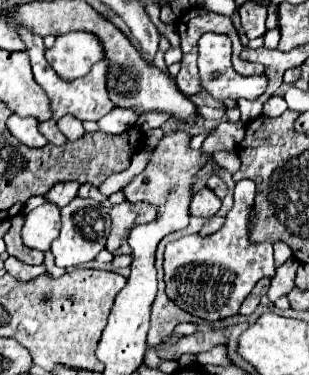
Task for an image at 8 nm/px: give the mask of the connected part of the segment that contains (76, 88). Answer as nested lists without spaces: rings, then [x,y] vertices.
[[[20,28],[18,34],[20,34],[20,38],[22,38],[24,44],[26,44],[26,52],[28,52],[28,56],[30,56],[30,64],[32,64],[32,72],[34,72],[36,82],[44,88],[44,92],[46,92],[48,98],[52,100],[52,112],[54,112],[52,120],[38,124],[38,128],[40,128],[42,134],[48,138],[48,142],[62,144],[62,134],[60,134],[60,130],[58,130],[58,126],[56,126],[56,122],[58,122],[62,116],[72,114],[72,116],[76,116],[76,118],[82,120],[82,122],[84,122],[84,120],[100,120],[104,114],[108,114],[108,112],[114,108],[114,104],[112,104],[110,98],[108,98],[108,90],[106,90],[106,62],[104,62],[104,60],[102,60],[102,62],[96,62],[96,64],[90,68],[90,74],[86,74],[86,76],[82,76],[82,78],[78,78],[78,80],[68,82],[68,80],[62,80],[62,78],[48,66],[48,62],[44,60],[44,54],[42,54],[44,46],[42,46],[42,38],[40,38],[40,36],[28,32],[26,28]]]

